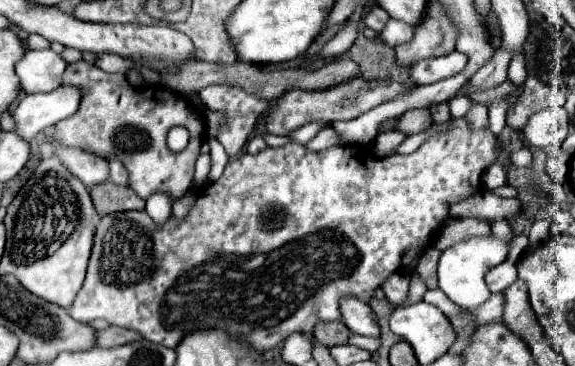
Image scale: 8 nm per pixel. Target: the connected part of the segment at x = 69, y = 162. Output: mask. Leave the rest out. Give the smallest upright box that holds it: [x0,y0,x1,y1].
[55,146,109,188]

